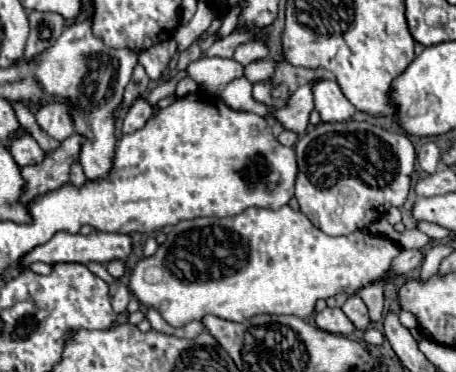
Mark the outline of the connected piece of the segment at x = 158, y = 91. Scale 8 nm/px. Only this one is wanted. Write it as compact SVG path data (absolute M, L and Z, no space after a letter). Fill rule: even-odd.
M181 70L177 73L176 76L171 78L171 82L166 81L154 88L148 95L148 101L152 106L156 106L157 102L167 96L171 96L175 93L177 83L187 76L186 70Z

